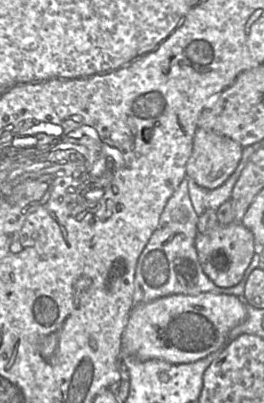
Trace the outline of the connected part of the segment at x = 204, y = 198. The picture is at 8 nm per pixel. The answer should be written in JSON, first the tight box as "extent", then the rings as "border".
{"extent":[188,169,242,216],"border":[[[236,169],[221,186],[215,189],[205,189],[188,179],[188,191],[194,210],[198,216],[207,210],[217,210],[225,201],[230,200],[235,183],[242,172]]]}

